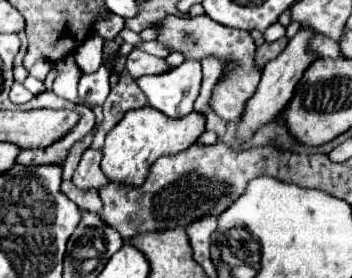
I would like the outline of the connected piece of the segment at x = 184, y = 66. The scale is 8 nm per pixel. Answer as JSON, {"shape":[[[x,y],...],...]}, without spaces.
{"shape":[[[185,61],[161,75],[143,75],[137,79],[151,107],[169,117],[183,117],[193,111],[201,87],[201,63]]]}

